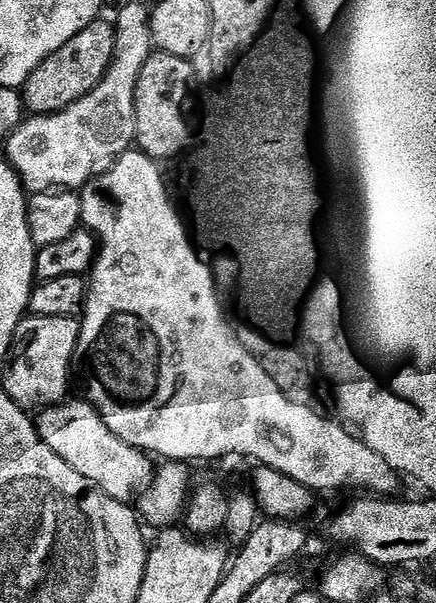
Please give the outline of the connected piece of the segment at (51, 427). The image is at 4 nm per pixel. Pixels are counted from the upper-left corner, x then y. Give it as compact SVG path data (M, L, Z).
M62 401L56 407L46 407L36 416L37 432L44 441L75 473L83 473L98 491L107 497L129 501L134 498L152 480L155 474L155 463L146 452L138 447L127 445L99 417L99 413L87 401L69 403Z

